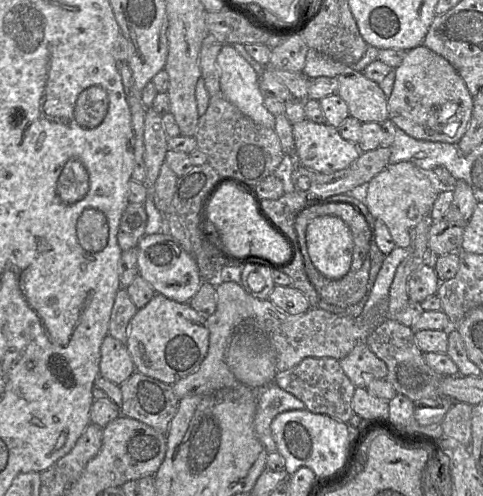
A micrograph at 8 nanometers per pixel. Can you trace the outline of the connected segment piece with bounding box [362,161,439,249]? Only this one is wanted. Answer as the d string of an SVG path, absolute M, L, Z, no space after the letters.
M408 161L389 164L362 188L363 201L369 212L387 225L398 247L409 248L413 230L424 216L430 214L439 195L426 172Z

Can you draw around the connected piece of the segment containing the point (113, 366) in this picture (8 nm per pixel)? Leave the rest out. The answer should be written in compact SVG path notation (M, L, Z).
M110 334L103 339L100 352L99 374L118 386L136 371L132 357L125 344Z

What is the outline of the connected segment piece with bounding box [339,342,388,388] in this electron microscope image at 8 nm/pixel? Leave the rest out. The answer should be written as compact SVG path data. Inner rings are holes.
M359 342L340 361L340 366L355 387L366 388L375 379L385 379L387 366L369 348L366 342Z

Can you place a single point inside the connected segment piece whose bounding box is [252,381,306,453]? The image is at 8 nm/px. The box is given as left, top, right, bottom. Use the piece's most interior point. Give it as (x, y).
(271, 399)

